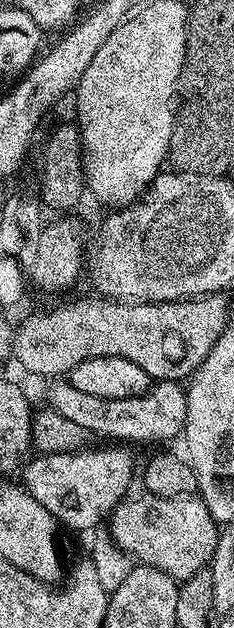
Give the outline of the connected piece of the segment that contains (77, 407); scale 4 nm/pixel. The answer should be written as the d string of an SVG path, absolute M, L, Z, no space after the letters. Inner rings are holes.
M57 381L48 388L47 403L52 410L63 413L63 417L67 417L67 421L75 421L75 425L83 425L83 429L87 429L94 436L106 435L109 438L106 440L109 441L131 439L139 443L165 443L168 439L175 438L176 435L178 438L185 430L185 418L187 417L185 393L186 388L180 382L157 381L152 384L146 395L123 397L122 399L100 399L91 397L91 393L80 392L79 389L75 389L75 385L71 385L67 381Z

